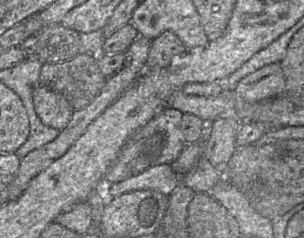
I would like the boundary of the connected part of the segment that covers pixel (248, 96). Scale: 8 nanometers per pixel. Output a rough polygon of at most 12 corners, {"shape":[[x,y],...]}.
{"shape":[[280,63],[240,80],[236,94],[256,103],[285,93]]}

